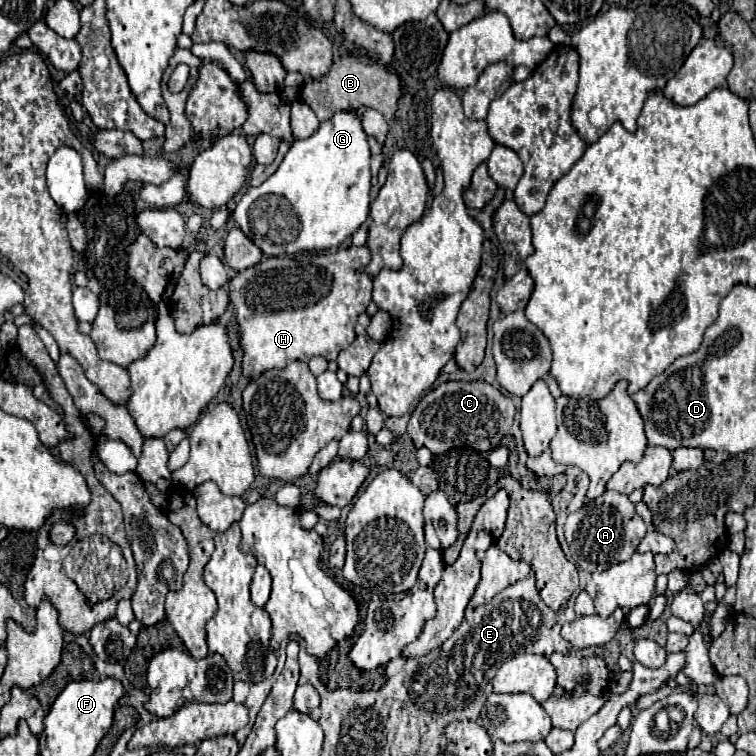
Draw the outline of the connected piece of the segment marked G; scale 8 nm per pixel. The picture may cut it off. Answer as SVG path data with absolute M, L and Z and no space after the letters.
M340 111L308 139L296 139L284 161L262 185L250 187L232 219L270 257L338 247L370 211L370 149L360 117Z

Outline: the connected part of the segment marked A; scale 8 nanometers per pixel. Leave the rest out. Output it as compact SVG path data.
M606 491L576 513L568 515L564 523L564 535L576 567L586 573L594 573L608 569L608 565L628 561L636 551L640 539L646 535L646 523L642 523L642 519L636 515L634 505L626 495Z

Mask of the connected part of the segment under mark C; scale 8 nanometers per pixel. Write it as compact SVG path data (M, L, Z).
M448 381L426 393L420 403L416 405L408 427L406 427L406 437L412 439L414 447L420 449L422 445L436 455L446 453L452 447L460 445L464 447L468 443L468 435L472 431L472 445L470 447L476 451L490 451L496 449L502 437L508 433L512 421L514 421L514 403L510 397L502 395L498 389L494 389L488 383L456 383Z

